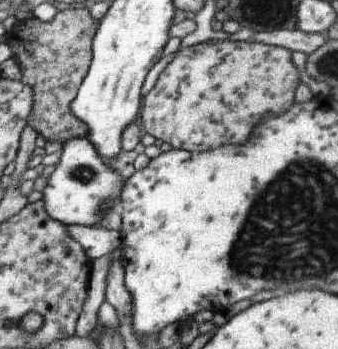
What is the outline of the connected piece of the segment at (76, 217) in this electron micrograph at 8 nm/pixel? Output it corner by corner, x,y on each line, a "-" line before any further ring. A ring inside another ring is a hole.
85,137
67,140
62,143
59,161
47,178
45,187
41,190
43,210
53,220
61,224
79,224
79,226
97,226
103,218
105,210
111,206
117,207
118,197
123,180
107,162
103,162
95,154
95,149

